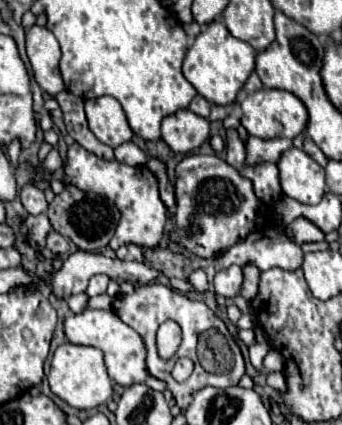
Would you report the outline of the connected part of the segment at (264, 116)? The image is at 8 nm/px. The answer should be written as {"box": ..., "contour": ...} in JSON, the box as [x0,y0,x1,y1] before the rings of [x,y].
{"box":[241,89,309,139],"contour":[[[259,89],[253,95],[245,97],[241,109],[243,109],[241,125],[247,129],[249,135],[255,135],[259,139],[277,139],[277,137],[295,139],[299,133],[307,129],[309,121],[309,113],[303,101],[297,99],[293,93],[281,89]]]}

